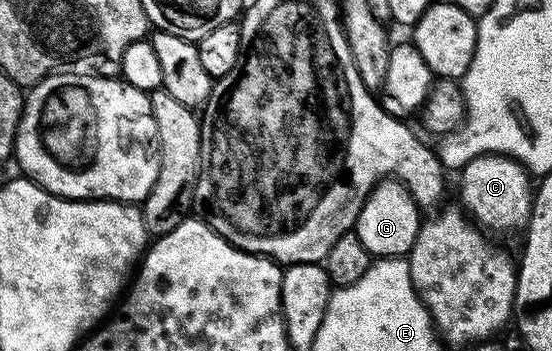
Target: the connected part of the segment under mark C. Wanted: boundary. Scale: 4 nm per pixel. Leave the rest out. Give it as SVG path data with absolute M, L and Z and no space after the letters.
M501 155L471 157L468 164L461 166L460 173L462 173L461 206L479 226L487 225L490 229L514 229L517 225L522 227L529 222L532 208L532 181L530 185L532 177L526 166L519 161Z

